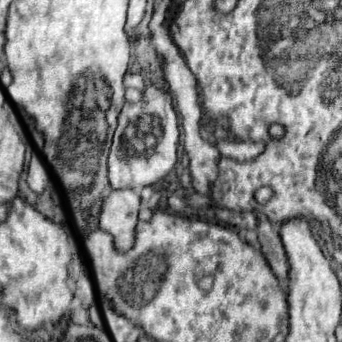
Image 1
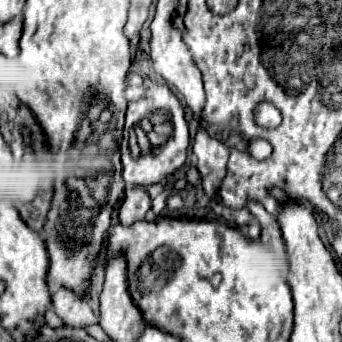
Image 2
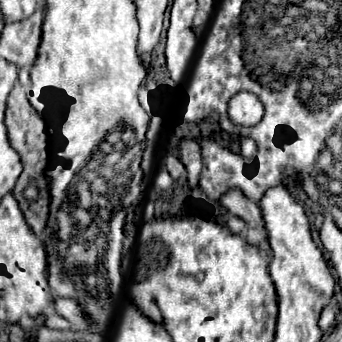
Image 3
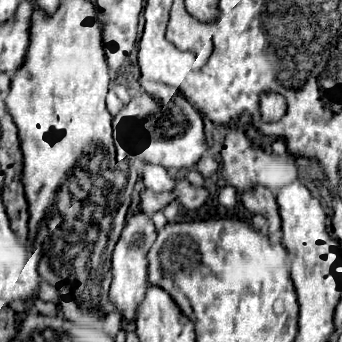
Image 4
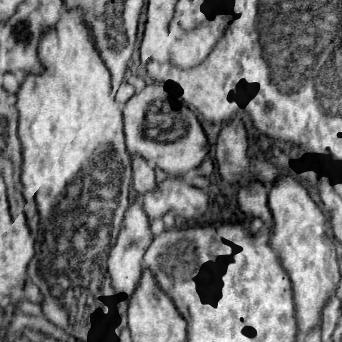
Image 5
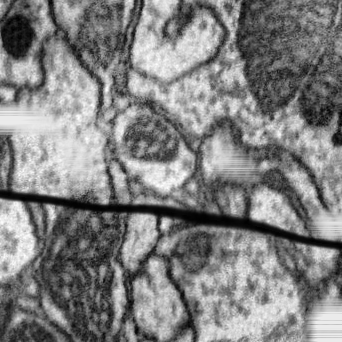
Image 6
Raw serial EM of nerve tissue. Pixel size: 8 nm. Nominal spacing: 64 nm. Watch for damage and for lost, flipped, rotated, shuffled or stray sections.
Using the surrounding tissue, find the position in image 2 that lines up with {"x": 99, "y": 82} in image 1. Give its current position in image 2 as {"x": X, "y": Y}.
{"x": 106, "y": 79}

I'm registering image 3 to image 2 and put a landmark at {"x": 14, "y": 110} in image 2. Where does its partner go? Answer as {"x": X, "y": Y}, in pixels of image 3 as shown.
{"x": 30, "y": 116}

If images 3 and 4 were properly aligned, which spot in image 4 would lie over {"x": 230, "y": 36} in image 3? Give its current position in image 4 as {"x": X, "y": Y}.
{"x": 253, "y": 32}

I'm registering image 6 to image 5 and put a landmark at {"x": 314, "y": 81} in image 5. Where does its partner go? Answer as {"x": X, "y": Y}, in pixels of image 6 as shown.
{"x": 298, "y": 95}

